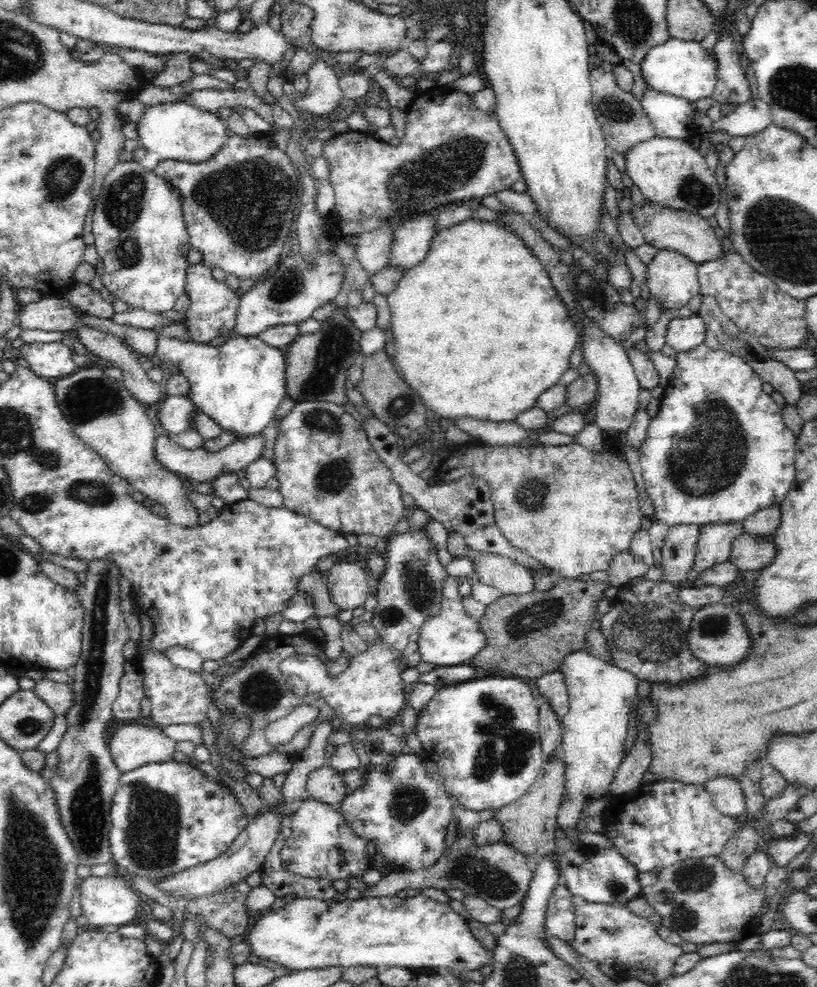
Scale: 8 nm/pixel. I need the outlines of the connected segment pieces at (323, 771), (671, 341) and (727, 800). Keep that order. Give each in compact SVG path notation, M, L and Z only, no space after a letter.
M328 764L316 767L309 774L305 786L305 796L323 801L324 804L329 804L334 809L339 809L347 788L342 774Z
M693 314L687 318L674 317L668 322L665 343L676 351L687 351L704 343L704 321Z
M720 776L704 782L716 810L724 816L736 817L746 812L746 801L741 784L735 776Z

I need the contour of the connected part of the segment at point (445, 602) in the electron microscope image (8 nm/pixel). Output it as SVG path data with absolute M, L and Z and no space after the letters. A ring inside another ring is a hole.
M452 576L446 578L444 588L442 588L440 613L424 622L424 625L419 628L418 635L418 651L421 660L428 662L428 664L434 664L435 667L459 666L468 663L488 644L486 633L480 631L478 622L467 615L460 592L457 589L456 579Z

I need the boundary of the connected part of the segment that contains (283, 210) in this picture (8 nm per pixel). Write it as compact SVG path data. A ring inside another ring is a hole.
M229 129L229 138L225 142L225 145L221 147L221 150L206 161L178 161L178 160L164 160L160 162L156 168L154 168L154 173L159 174L160 177L168 181L168 184L172 188L176 189L180 193L180 199L182 199L182 213L186 223L186 228L189 234L189 245L191 248L196 248L202 252L201 265L208 266L208 269L212 270L214 268L220 268L226 275L236 276L240 280L250 279L253 281L259 280L262 276L267 276L268 272L276 267L282 259L280 259L280 254L282 254L282 248L284 248L284 242L288 238L290 233L290 226L294 226L294 220L297 215L299 206L299 193L298 193L298 176L288 160L288 156L284 152L280 151L280 148L276 147L276 142L272 141L273 133L271 131L266 131L260 134L254 134L252 137L240 137L236 133L232 133Z

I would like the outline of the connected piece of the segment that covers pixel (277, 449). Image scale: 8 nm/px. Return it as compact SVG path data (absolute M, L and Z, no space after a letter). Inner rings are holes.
M304 400L296 403L292 411L281 420L280 430L276 437L274 445L274 464L276 465L275 477L280 483L278 490L283 498L283 506L292 509L292 512L298 512L302 516L308 516L315 520L318 524L324 525L326 528L339 531L342 534L374 534L374 536L388 536L392 534L394 526L398 524L398 520L402 518L402 514L406 512L406 507L402 501L402 488L392 476L392 471L379 459L376 451L372 448L370 441L367 439L367 433L363 431L360 423L356 421L350 414L346 414L342 406L332 401L324 400Z

